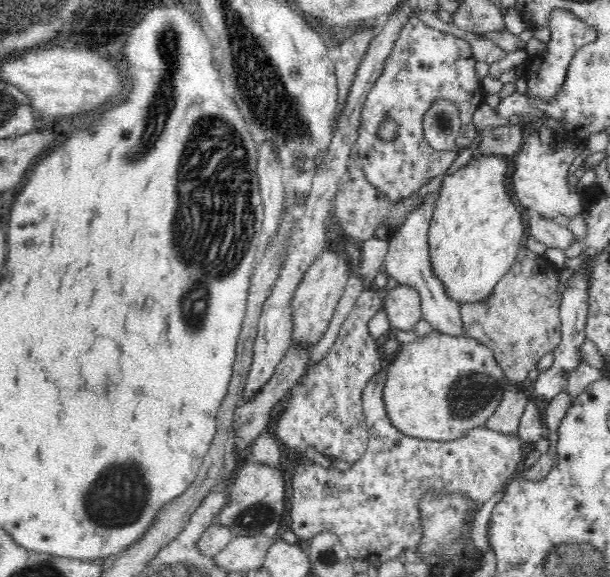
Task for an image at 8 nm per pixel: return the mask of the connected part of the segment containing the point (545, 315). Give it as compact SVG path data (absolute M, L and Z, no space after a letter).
M523 246L512 267L499 280L488 299L480 303L461 306L468 337L474 338L482 346L490 348L511 383L525 380L528 372L536 367L540 358L546 356L548 352L552 352L560 342L562 320L559 310L562 296L558 286L559 269L543 255L533 254Z

